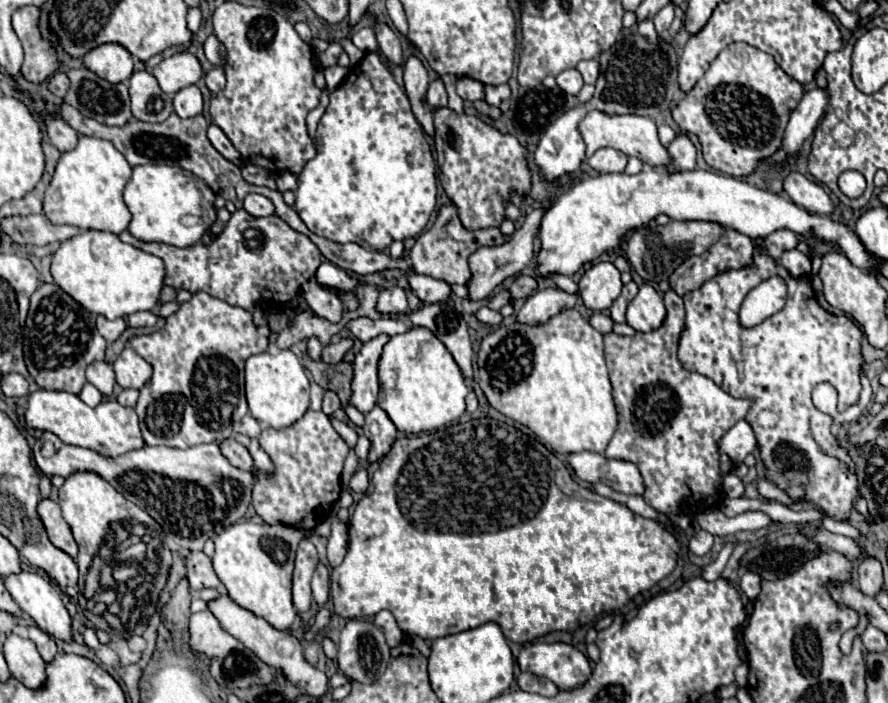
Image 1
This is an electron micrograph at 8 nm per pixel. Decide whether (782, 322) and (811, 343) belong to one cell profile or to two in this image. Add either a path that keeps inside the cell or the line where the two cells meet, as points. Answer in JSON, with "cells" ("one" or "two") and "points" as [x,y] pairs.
{"cells":"one","points":[[793,337]]}

